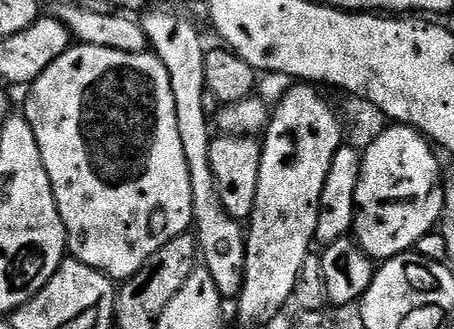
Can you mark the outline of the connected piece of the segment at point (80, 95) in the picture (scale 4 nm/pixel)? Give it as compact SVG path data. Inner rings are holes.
M73 44L67 49L38 79L27 86L28 98L24 101L23 117L30 123L34 131L34 139L38 139L38 151L42 151L42 163L46 167L46 175L50 175L50 187L54 191L54 199L58 203L58 215L62 215L62 223L68 236L68 253L86 267L94 267L99 273L105 273L113 282L123 283L134 276L170 239L189 232L193 228L192 192L190 191L190 171L186 167L186 154L182 151L182 139L178 136L178 115L174 113L174 91L170 91L170 75L166 75L166 67L156 58L155 53L127 53L126 51L110 51L106 47Z

